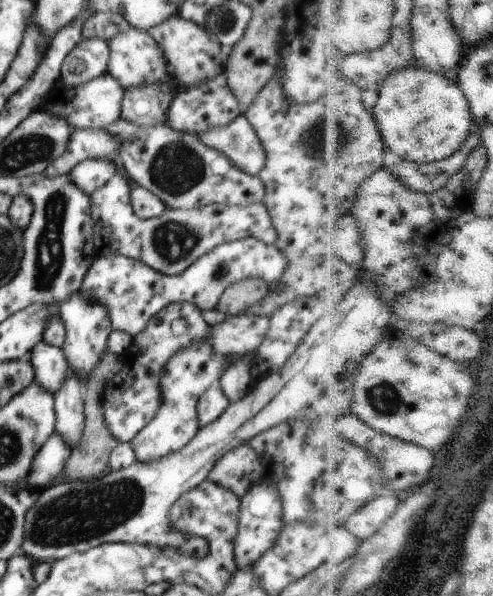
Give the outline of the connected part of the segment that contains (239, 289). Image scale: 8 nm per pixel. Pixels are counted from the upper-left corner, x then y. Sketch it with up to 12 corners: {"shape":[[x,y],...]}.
{"shape":[[245,278],[219,298],[216,310],[240,314],[261,302],[268,284]]}

